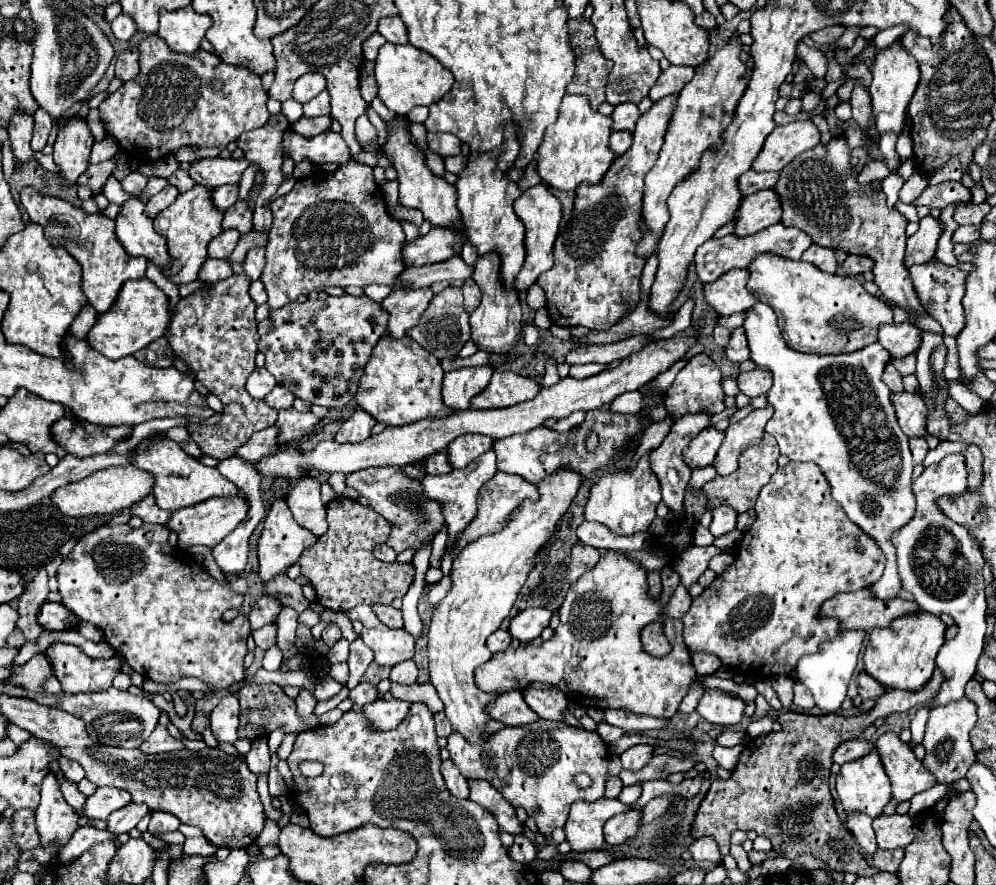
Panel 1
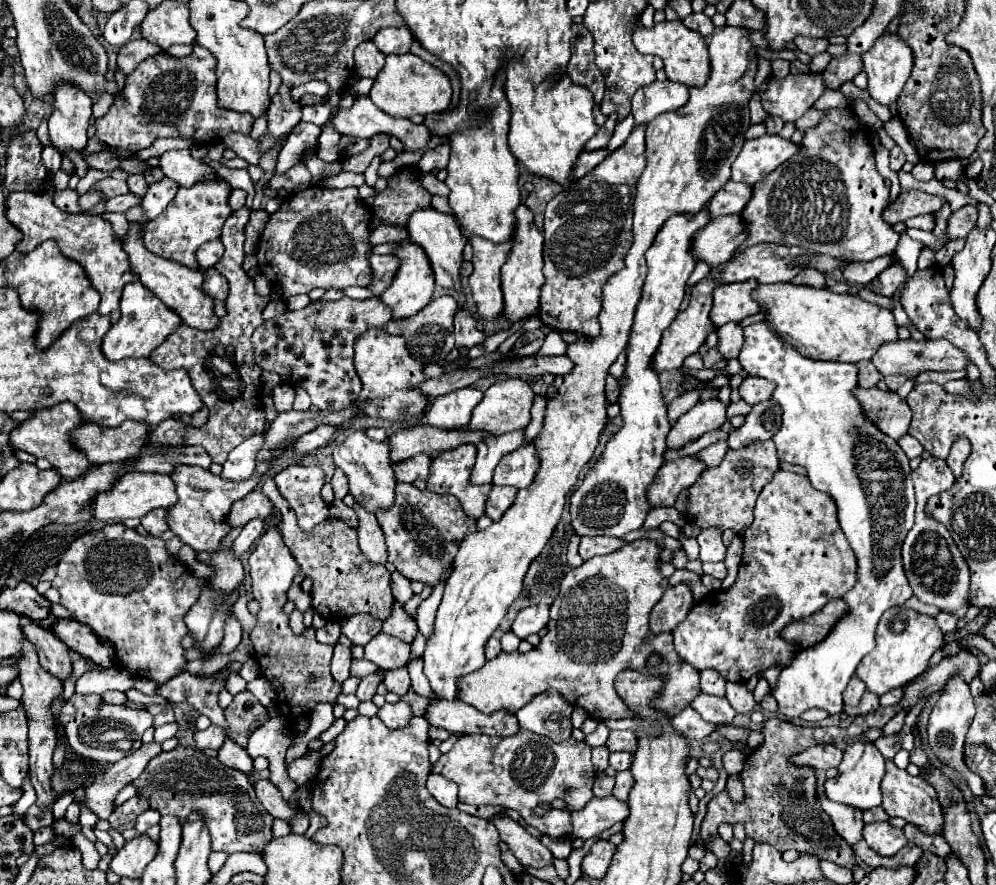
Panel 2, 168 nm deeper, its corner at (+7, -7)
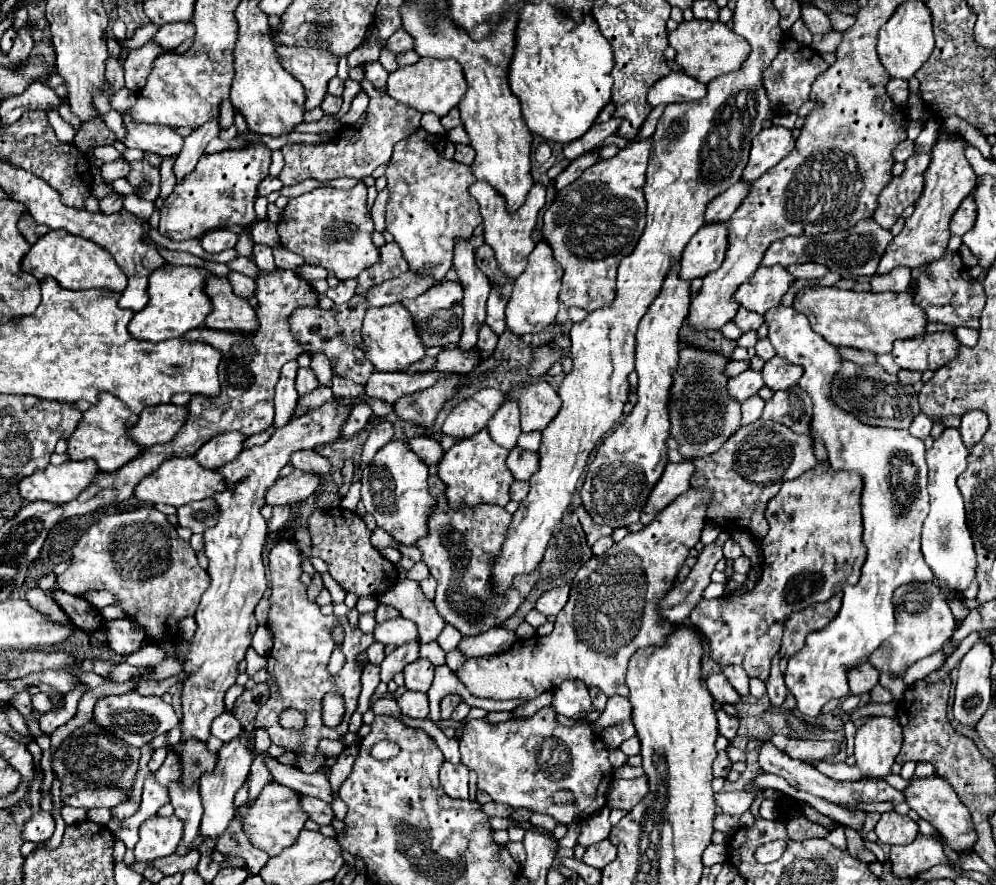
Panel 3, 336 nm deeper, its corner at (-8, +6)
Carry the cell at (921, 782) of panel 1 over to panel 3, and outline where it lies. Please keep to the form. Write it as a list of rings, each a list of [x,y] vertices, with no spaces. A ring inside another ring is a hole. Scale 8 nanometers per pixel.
[[[931,775],[925,779],[911,779],[911,785],[909,785],[909,789],[903,791],[903,795],[905,795],[905,801],[909,803],[909,807],[913,811],[917,811],[917,815],[921,819],[929,821],[937,829],[937,833],[943,837],[943,843],[947,847],[951,847],[955,853],[973,851],[973,845],[977,841],[977,833],[973,829],[971,815],[945,779],[941,779],[937,775]]]

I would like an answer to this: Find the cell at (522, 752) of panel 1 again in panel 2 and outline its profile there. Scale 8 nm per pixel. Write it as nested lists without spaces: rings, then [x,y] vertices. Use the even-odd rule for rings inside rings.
[[[524,728],[508,738],[492,738],[484,734],[462,736],[450,752],[440,756],[432,770],[458,784],[460,802],[492,804],[516,810],[528,826],[552,838],[570,834],[572,822],[568,810],[550,808],[546,814],[536,816],[534,808],[562,798],[570,810],[582,810],[594,796],[594,768],[590,762],[590,746],[586,742],[568,738],[566,742],[556,744],[550,738],[540,738]]]

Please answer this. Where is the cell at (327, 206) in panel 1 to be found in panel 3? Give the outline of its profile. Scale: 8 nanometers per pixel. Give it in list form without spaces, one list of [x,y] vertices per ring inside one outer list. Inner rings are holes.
[[[357,183],[349,191],[339,191],[329,185],[317,187],[305,195],[289,199],[283,217],[277,225],[281,245],[301,255],[307,265],[319,265],[333,271],[337,279],[353,279],[363,269],[379,261],[379,249],[371,241],[373,219],[367,211],[367,187]]]

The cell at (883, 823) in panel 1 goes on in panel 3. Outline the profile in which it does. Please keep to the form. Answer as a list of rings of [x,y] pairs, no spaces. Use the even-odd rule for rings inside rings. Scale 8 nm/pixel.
[[[891,811],[891,813],[881,815],[881,819],[879,819],[877,827],[875,827],[875,833],[877,833],[881,843],[907,845],[917,837],[919,827],[907,815],[899,815],[899,813]]]

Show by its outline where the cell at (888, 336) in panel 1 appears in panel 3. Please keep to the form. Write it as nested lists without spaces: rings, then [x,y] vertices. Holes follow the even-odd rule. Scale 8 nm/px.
[[[925,333],[915,339],[895,341],[893,359],[901,369],[907,371],[937,371],[947,365],[959,349],[955,333]]]

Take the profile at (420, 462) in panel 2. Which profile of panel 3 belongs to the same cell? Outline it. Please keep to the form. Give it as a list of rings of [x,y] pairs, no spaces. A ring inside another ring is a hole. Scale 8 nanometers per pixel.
[[[415,437],[415,439],[409,439],[407,443],[409,443],[411,451],[417,453],[427,465],[437,465],[443,457],[441,445],[431,437]]]

